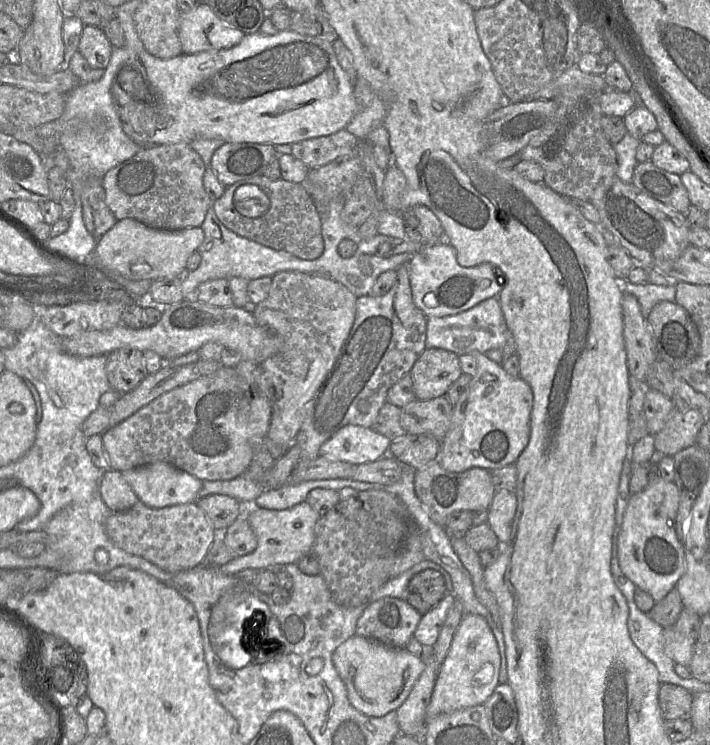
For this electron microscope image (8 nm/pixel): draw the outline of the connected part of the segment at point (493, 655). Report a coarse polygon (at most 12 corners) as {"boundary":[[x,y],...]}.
{"boundary":[[463,615],[439,667],[426,724],[483,705],[499,684],[487,620]]}

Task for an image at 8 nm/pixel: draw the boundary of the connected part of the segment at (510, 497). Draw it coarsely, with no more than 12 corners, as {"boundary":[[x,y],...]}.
{"boundary":[[496,491],[487,523],[500,547],[512,538],[515,491]]}

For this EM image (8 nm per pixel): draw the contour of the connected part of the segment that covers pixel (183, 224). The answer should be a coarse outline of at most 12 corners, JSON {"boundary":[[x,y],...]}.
{"boundary":[[190,144],[142,147],[103,177],[116,220],[200,227],[211,201]]}

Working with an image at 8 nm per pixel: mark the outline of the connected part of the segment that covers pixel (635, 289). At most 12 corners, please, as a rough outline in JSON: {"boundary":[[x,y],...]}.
{"boundary":[[621,281],[647,319],[661,301],[676,302],[675,285]]}

